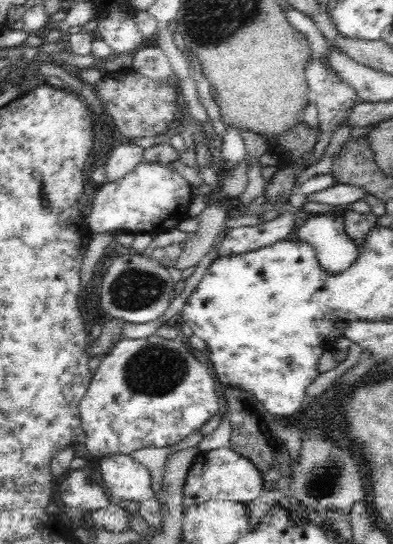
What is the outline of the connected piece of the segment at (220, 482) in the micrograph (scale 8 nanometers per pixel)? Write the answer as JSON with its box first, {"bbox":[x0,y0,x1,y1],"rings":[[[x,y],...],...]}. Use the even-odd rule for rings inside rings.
{"bbox":[181,447,263,516],"rings":[[[225,447],[201,452],[200,456],[195,456],[191,468],[187,470],[185,482],[183,482],[183,492],[181,492],[183,493],[183,496],[181,496],[183,516],[187,508],[195,503],[219,499],[248,504],[255,500],[262,492],[263,481],[261,481],[261,475],[251,464],[251,461]]]}

